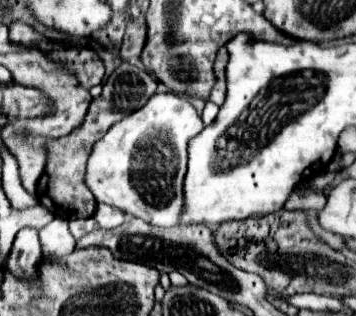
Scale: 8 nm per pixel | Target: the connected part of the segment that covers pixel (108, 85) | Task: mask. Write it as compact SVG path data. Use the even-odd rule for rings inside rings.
M123 62L119 68L115 68L115 72L103 84L101 96L91 100L87 116L81 122L81 128L73 130L65 138L47 140L47 152L49 152L47 166L45 166L45 172L39 180L39 188L37 188L39 202L45 208L49 208L55 216L65 218L65 220L89 218L95 212L95 196L83 182L83 176L87 170L87 160L91 156L91 148L97 140L101 140L107 134L107 130L115 122L119 122L125 116L125 112L131 114L131 112L139 110L155 94L155 90L157 90L157 80L153 80L151 74L147 74L145 70L141 70L129 62Z

